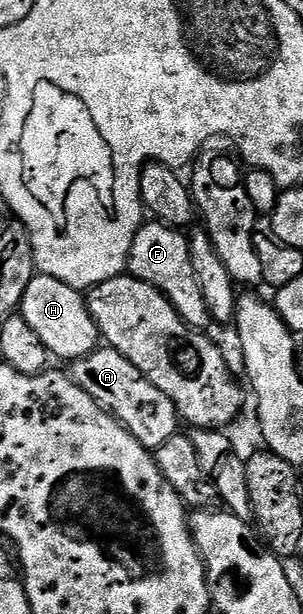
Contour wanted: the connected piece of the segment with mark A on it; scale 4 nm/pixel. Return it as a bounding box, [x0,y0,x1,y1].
[70,347,182,450]

